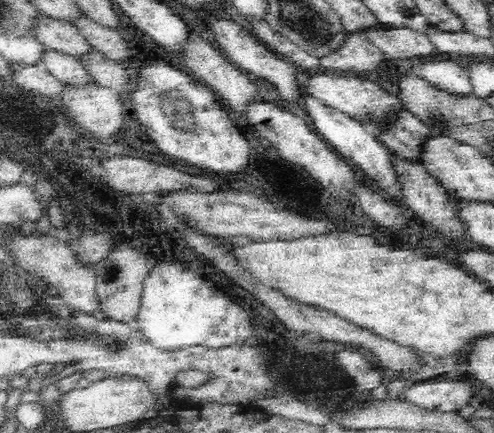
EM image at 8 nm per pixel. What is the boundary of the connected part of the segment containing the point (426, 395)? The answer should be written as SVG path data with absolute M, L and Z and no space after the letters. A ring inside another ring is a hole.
M434 378L425 382L408 382L402 399L421 409L441 412L457 412L470 401L471 385L467 382L433 380Z

